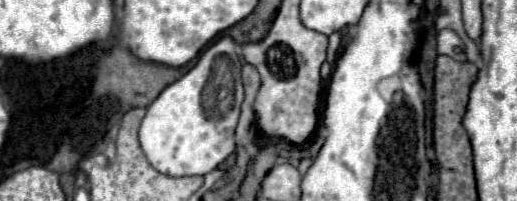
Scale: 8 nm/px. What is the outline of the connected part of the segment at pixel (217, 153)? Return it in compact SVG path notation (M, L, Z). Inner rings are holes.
M223 36L221 40L229 40L233 44L233 54L231 56L221 54L221 50L225 50L225 48L223 48L221 42L215 42L211 48L207 48L199 56L197 64L185 76L181 76L177 82L169 84L147 106L147 114L145 114L145 118L141 122L141 128L139 128L139 142L141 142L141 148L143 148L143 152L149 160L149 164L161 174L167 174L167 176L205 176L211 170L215 170L235 150L235 128L237 128L237 122L239 122L241 100L245 98L243 80L241 80L243 58L237 54L235 42L233 42L231 36Z

